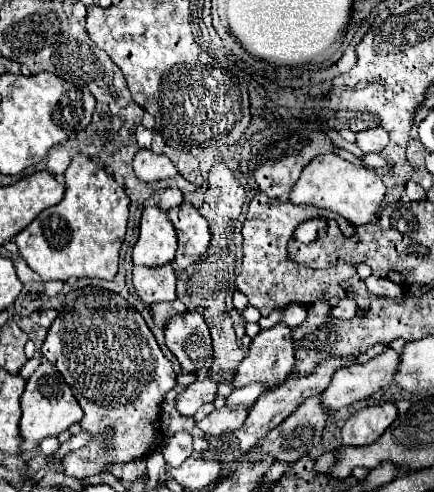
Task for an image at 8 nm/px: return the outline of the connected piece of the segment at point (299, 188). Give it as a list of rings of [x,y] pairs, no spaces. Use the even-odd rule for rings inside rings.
[[[328,152],[314,158],[302,170],[298,182],[290,190],[290,200],[294,204],[312,204],[318,208],[328,208],[340,214],[342,218],[346,218],[352,226],[360,226],[360,224],[368,224],[376,216],[384,200],[384,192],[386,192],[386,186],[374,170],[364,168],[360,164],[352,164]]]

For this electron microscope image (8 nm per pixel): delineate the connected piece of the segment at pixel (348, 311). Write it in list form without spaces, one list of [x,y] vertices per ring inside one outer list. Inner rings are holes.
[[[346,296],[346,298],[338,300],[338,304],[332,308],[330,316],[332,316],[332,318],[350,320],[350,318],[354,318],[354,316],[356,316],[356,308],[358,308],[358,306],[356,306],[354,298],[352,298],[352,296]]]

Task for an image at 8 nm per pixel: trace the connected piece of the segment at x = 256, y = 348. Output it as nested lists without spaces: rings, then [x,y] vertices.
[[[282,322],[268,328],[268,330],[260,330],[250,344],[248,356],[238,366],[232,384],[236,388],[242,388],[242,386],[252,384],[252,382],[262,382],[262,384],[266,384],[266,388],[278,386],[278,382],[282,382],[282,378],[286,378],[286,374],[290,374],[290,370],[294,370],[294,348],[292,348],[290,336],[292,336],[290,328]]]

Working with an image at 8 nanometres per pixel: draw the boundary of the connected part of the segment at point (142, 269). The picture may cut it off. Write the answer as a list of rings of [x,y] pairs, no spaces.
[[[170,264],[166,266],[134,266],[132,282],[136,294],[146,302],[172,302],[176,300],[176,276]]]

